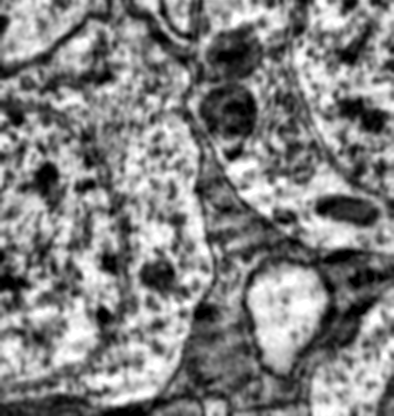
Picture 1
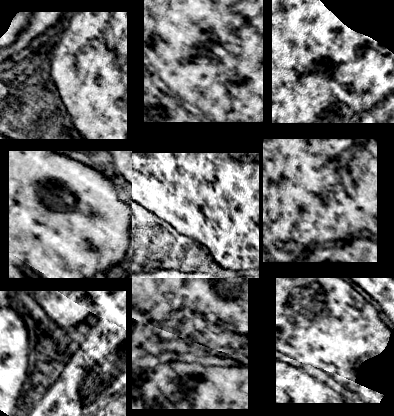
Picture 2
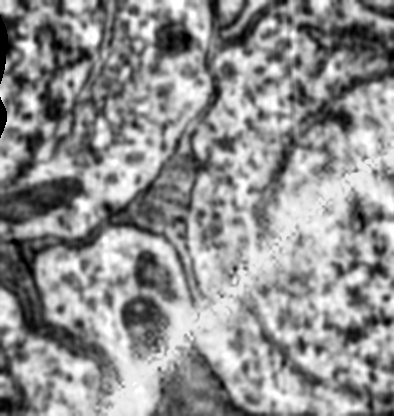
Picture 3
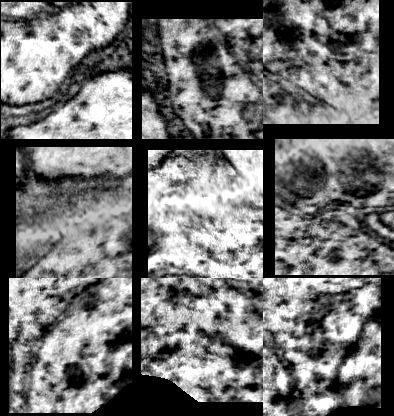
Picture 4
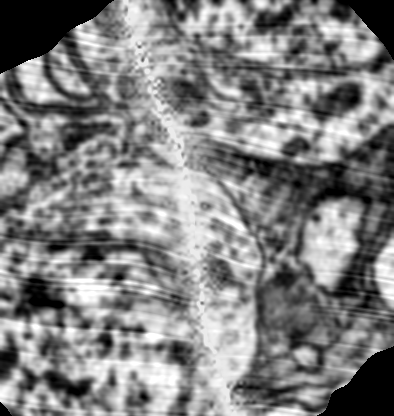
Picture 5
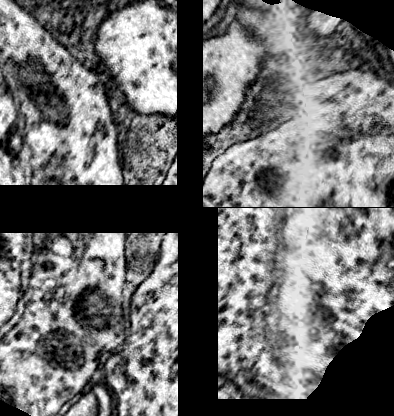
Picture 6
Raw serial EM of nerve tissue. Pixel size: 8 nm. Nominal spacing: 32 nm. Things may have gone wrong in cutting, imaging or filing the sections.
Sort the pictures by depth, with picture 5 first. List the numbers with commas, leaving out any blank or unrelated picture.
5, 1, 4, 6, 2, 3

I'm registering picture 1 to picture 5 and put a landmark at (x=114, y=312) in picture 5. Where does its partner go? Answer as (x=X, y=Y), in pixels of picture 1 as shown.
(x=70, y=244)

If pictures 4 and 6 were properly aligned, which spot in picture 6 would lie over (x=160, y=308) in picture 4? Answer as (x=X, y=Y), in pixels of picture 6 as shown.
(x=333, y=226)

